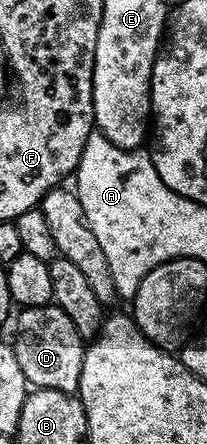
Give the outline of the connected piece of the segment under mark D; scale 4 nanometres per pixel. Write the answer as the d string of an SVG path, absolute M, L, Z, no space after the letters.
M50 302L38 308L26 308L16 317L21 341L16 341L19 366L23 366L26 381L34 389L50 388L60 392L76 393L81 386L86 341L82 340L75 322L65 311Z

